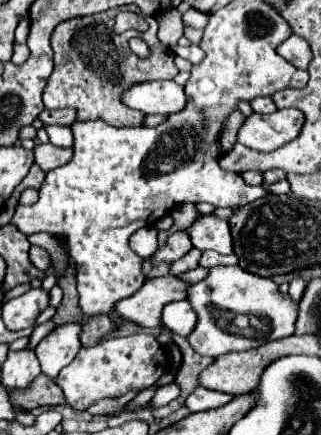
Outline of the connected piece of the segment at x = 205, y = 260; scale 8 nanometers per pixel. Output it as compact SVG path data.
M204 250L202 252L202 260L200 260L200 266L206 266L206 268L212 268L212 266L234 266L238 264L238 258L236 254L216 254L214 250Z

